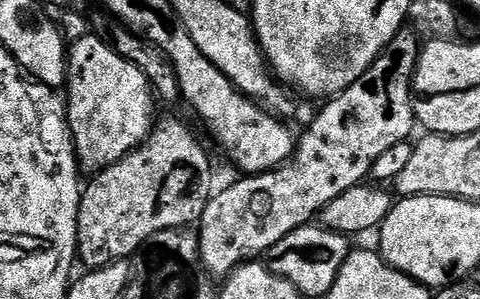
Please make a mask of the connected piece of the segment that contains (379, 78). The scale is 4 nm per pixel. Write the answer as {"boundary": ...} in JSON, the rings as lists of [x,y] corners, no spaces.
{"boundary":[[[410,26],[403,27],[396,38],[388,42],[386,49],[376,58],[376,62],[372,62],[367,72],[360,74],[360,78],[356,78],[356,82],[352,82],[352,86],[345,88],[340,95],[329,97],[319,112],[317,109],[316,115],[305,125],[306,133],[297,137],[293,156],[281,168],[272,172],[243,175],[243,180],[228,185],[223,192],[218,190],[211,195],[201,220],[196,224],[200,254],[211,277],[225,278],[239,264],[265,257],[270,248],[280,242],[280,238],[292,234],[292,230],[307,227],[313,221],[310,219],[322,213],[332,198],[363,183],[380,154],[396,146],[396,142],[413,137],[416,129],[414,71],[422,50],[423,45],[418,44],[417,34]]]}

